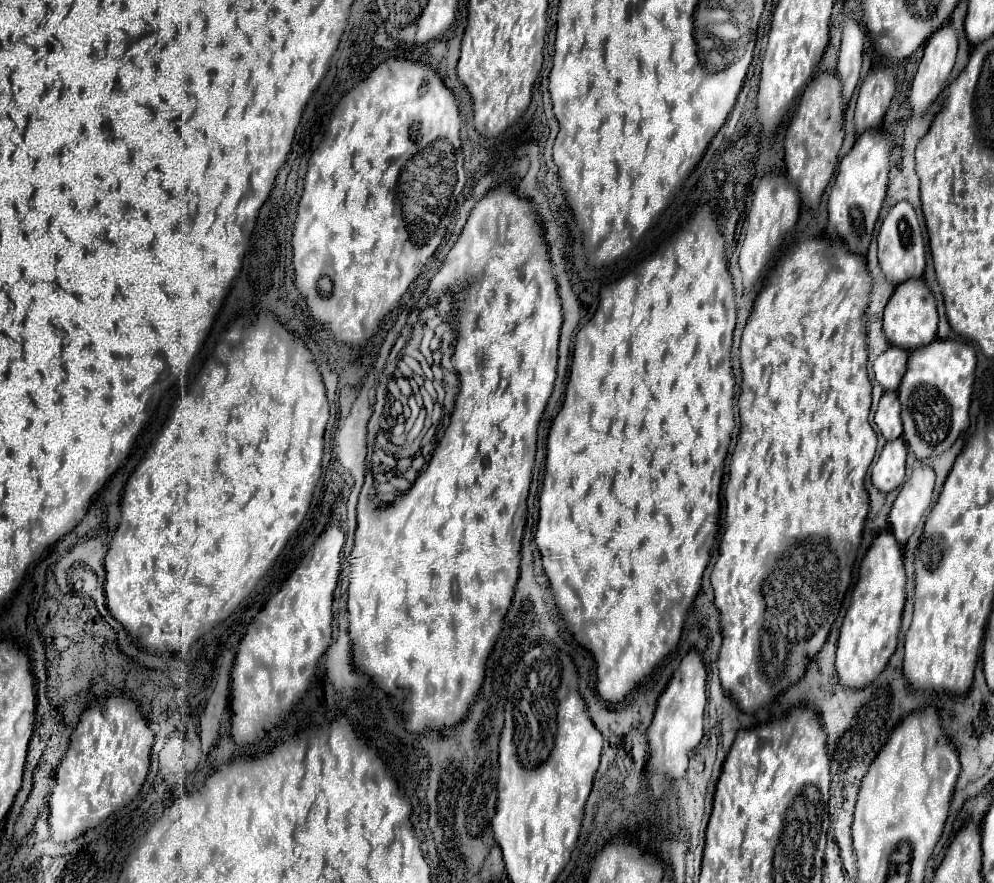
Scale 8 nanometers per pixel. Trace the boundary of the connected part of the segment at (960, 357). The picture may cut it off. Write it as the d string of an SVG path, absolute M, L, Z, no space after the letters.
M935 339L911 351L907 373L899 387L903 439L917 459L937 457L947 451L971 425L969 405L975 379L975 349L961 341Z

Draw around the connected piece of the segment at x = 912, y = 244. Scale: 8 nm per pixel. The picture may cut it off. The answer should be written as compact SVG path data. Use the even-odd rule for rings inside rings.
M899 201L883 219L879 237L879 265L883 269L883 275L899 285L911 277L919 279L925 271L925 243L923 243L923 235L921 235L921 227L915 215L915 209L911 207L911 203L907 201Z

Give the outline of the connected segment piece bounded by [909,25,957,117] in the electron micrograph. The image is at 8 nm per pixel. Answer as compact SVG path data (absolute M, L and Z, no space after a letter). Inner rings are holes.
M951 25L941 27L925 45L919 71L913 79L909 103L915 115L923 117L935 99L945 91L957 57L957 35Z

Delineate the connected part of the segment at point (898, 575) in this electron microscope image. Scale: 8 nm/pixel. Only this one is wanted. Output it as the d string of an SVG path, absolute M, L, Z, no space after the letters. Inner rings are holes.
M883 529L867 551L859 581L853 589L851 605L841 625L837 643L837 673L841 685L849 689L863 689L873 683L887 667L889 657L897 647L897 635L901 625L901 613L905 605L905 567L897 539L889 529Z

